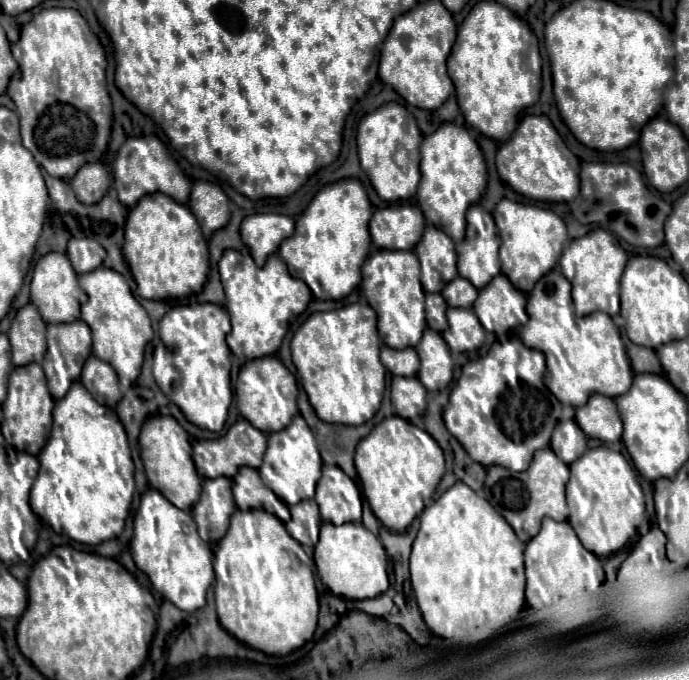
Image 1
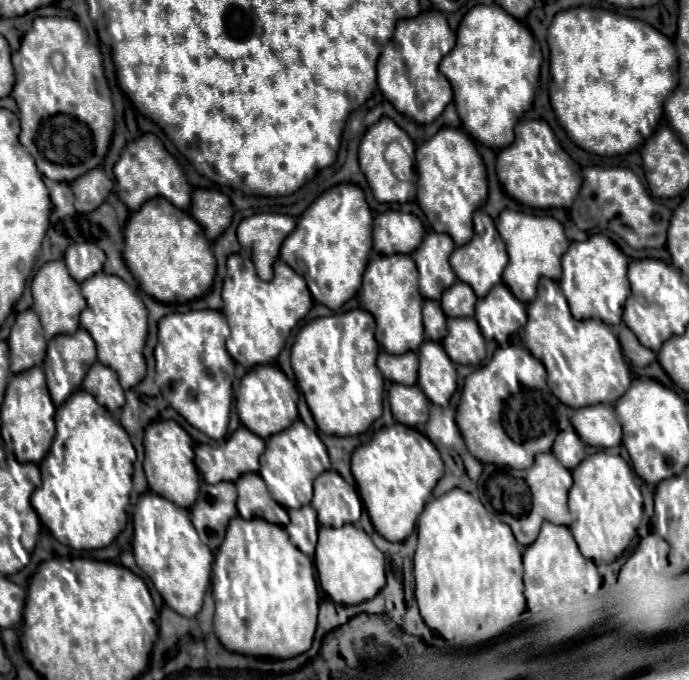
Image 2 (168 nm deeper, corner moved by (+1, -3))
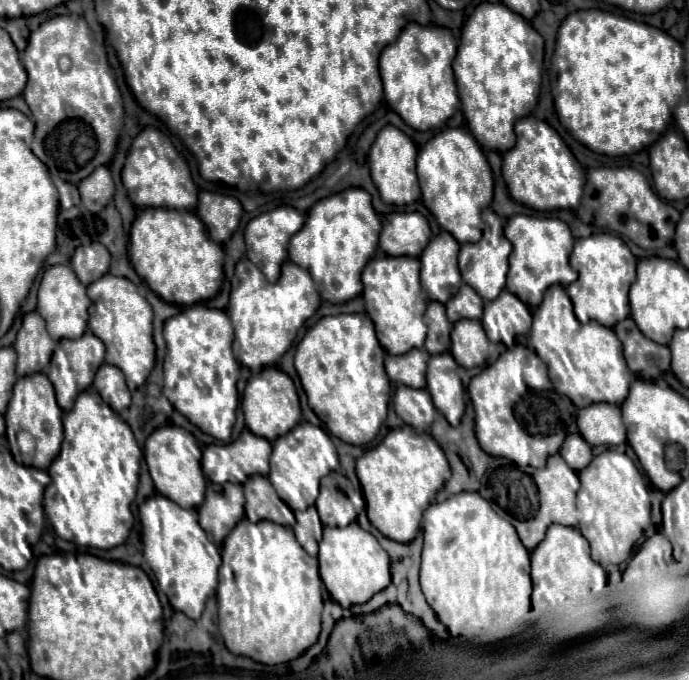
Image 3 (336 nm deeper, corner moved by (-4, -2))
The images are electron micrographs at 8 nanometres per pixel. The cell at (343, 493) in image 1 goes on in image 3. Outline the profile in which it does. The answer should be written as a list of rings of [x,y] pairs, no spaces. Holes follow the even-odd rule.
[[[331,472],[321,482],[315,506],[323,526],[347,526],[365,509],[365,500],[341,472]]]

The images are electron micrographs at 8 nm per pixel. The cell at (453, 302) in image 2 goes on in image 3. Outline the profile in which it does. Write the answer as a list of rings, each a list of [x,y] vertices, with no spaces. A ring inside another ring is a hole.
[[[463,284],[459,288],[459,294],[455,294],[455,298],[451,298],[451,302],[445,304],[445,308],[447,308],[447,318],[451,322],[463,320],[463,318],[481,318],[483,300],[471,286]]]

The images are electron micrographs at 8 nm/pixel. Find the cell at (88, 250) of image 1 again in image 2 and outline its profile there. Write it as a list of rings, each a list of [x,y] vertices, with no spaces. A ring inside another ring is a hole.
[[[86,240],[83,243],[70,243],[64,255],[64,261],[68,265],[72,279],[82,283],[88,277],[102,271],[106,255],[95,241]]]

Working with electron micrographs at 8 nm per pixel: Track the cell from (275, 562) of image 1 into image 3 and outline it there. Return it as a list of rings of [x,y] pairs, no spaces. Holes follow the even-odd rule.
[[[243,518],[225,538],[221,557],[217,622],[229,652],[261,664],[281,664],[295,660],[317,642],[323,610],[319,564],[297,544],[291,528],[275,522],[253,524]]]

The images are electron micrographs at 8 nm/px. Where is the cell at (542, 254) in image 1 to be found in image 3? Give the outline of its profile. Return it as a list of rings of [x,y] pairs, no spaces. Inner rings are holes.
[[[515,214],[507,220],[505,236],[513,246],[509,256],[509,272],[507,272],[507,290],[511,290],[517,298],[523,298],[529,308],[541,304],[543,292],[553,286],[569,286],[577,280],[577,274],[569,266],[569,254],[573,250],[573,236],[569,226],[559,218],[539,218],[527,214]]]

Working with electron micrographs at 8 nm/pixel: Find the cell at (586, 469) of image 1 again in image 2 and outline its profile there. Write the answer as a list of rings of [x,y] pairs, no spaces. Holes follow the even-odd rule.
[[[598,451],[586,457],[572,471],[572,477],[574,487],[570,489],[570,513],[574,523],[570,525],[570,529],[580,547],[580,553],[594,563],[612,563],[630,545],[642,521],[643,496],[636,482],[636,474],[620,455]],[[592,527],[596,527],[596,531]]]

